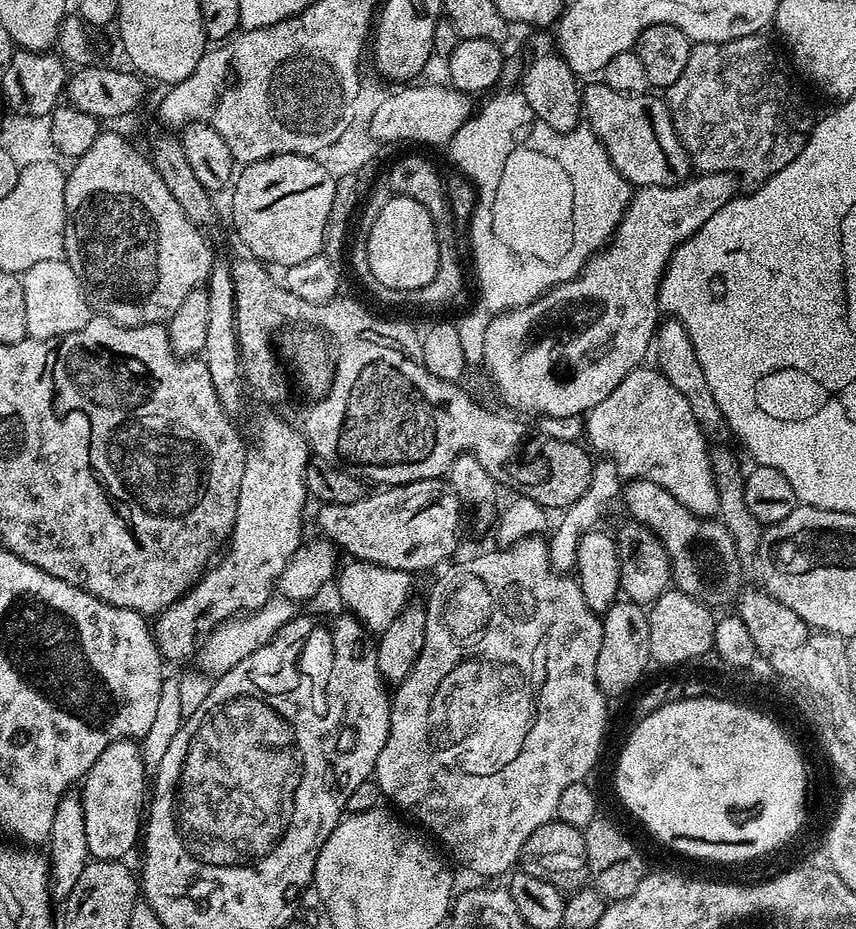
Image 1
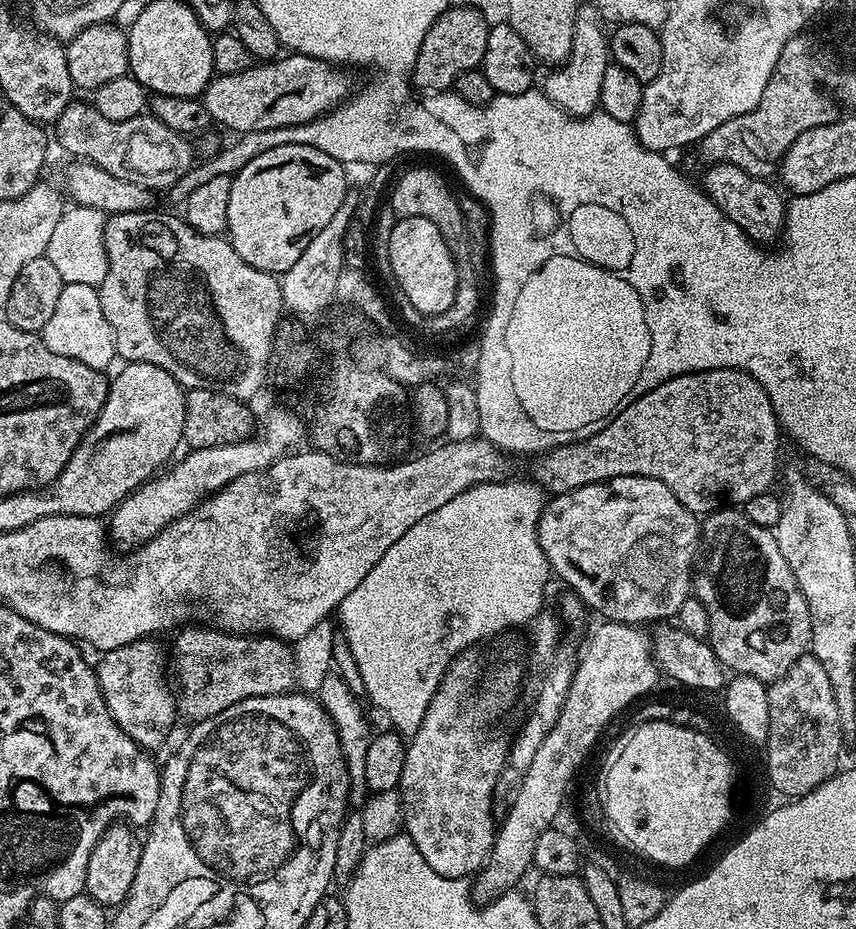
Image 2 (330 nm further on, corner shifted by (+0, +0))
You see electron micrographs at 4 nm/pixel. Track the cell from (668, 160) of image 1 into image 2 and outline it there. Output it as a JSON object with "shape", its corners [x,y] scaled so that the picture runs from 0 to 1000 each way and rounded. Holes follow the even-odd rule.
{"shape":[[[836,174],[827,180],[832,181],[827,181],[822,185],[820,206],[824,211],[833,215],[839,222],[839,226],[847,228],[853,235],[853,239],[863,243],[884,263],[897,265],[901,264],[901,258],[910,259],[916,248],[917,208],[905,197],[902,199],[901,193],[879,189],[871,183],[856,177]]]}

